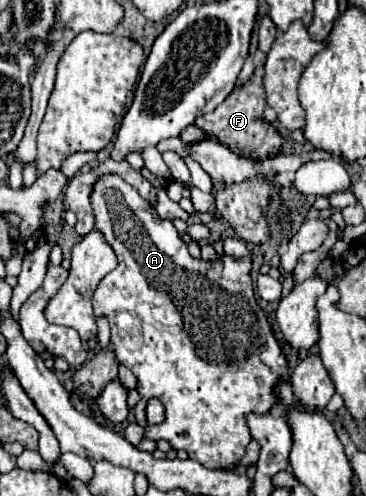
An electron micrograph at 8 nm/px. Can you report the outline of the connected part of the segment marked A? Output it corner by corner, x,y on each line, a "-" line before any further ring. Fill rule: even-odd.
107,175
95,183
91,205
95,211
95,229
105,237
119,259
119,265
105,275
93,293
93,311
95,317
109,319
111,349
115,351
117,361
137,377
141,401
133,411
137,423
145,429
145,439
165,439
173,449
187,451
189,459
199,461
207,469
237,469
245,457
245,447
251,441
245,417
249,413
269,413
277,401
277,385
291,381
287,359
253,295
251,255
237,259
223,253
215,261
191,257
187,243
173,223
163,223
155,209
117,175
-
121,311
127,311
133,317
139,325
139,337
143,339
121,337
115,323
-
151,397
163,399
167,407
167,417
161,425
149,425
145,421
145,403

